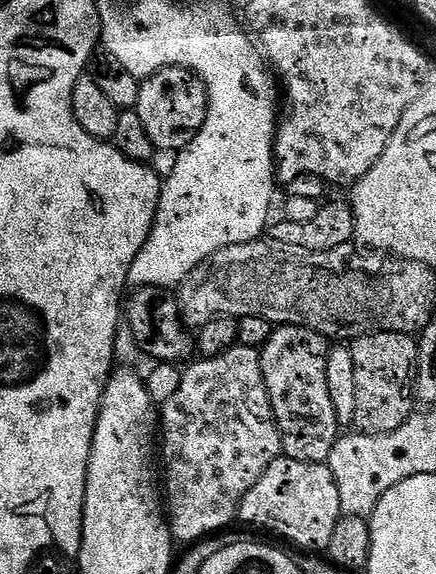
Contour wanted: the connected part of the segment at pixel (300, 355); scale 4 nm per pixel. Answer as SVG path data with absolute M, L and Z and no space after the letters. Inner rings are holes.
M286 326L266 344L261 353L262 373L274 407L274 419L283 429L295 428L304 439L314 436L317 424L326 424L330 432L339 431L337 412L329 392L328 368L332 359L329 339L297 326Z

